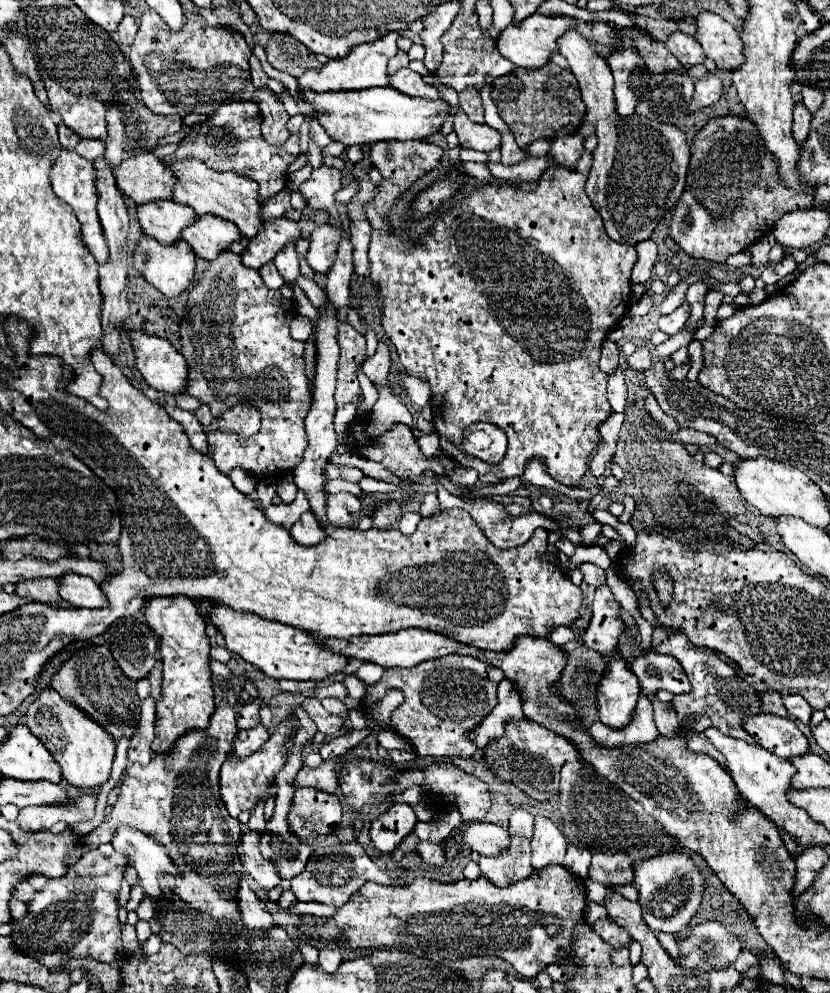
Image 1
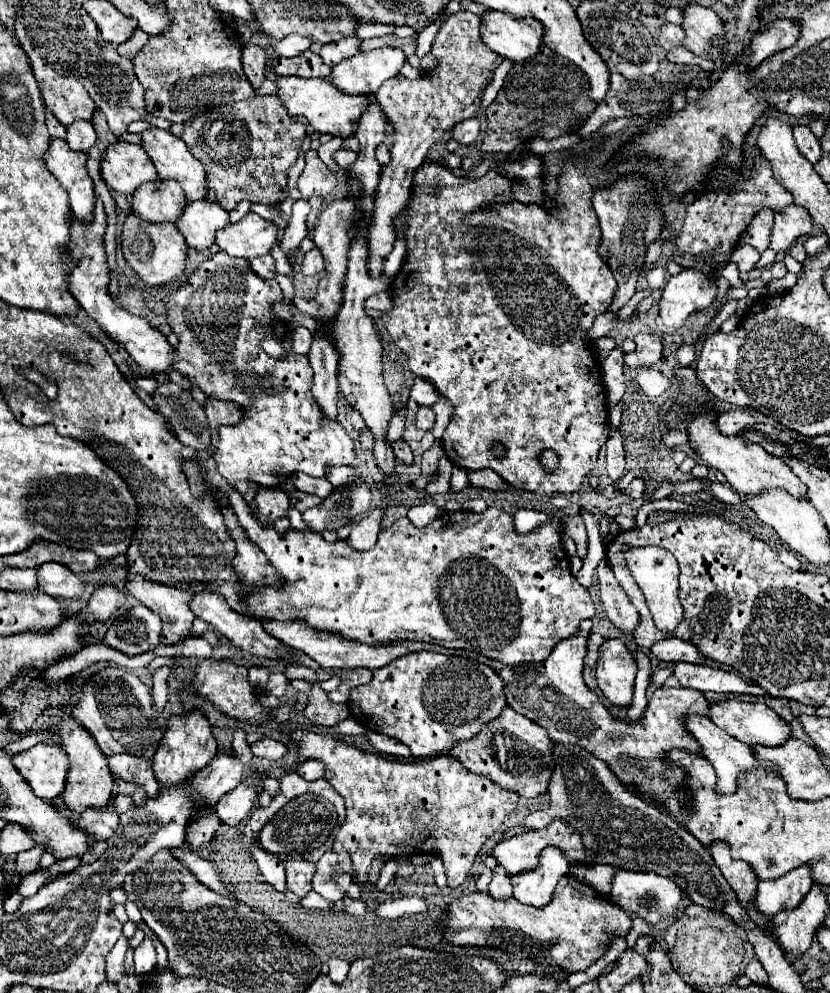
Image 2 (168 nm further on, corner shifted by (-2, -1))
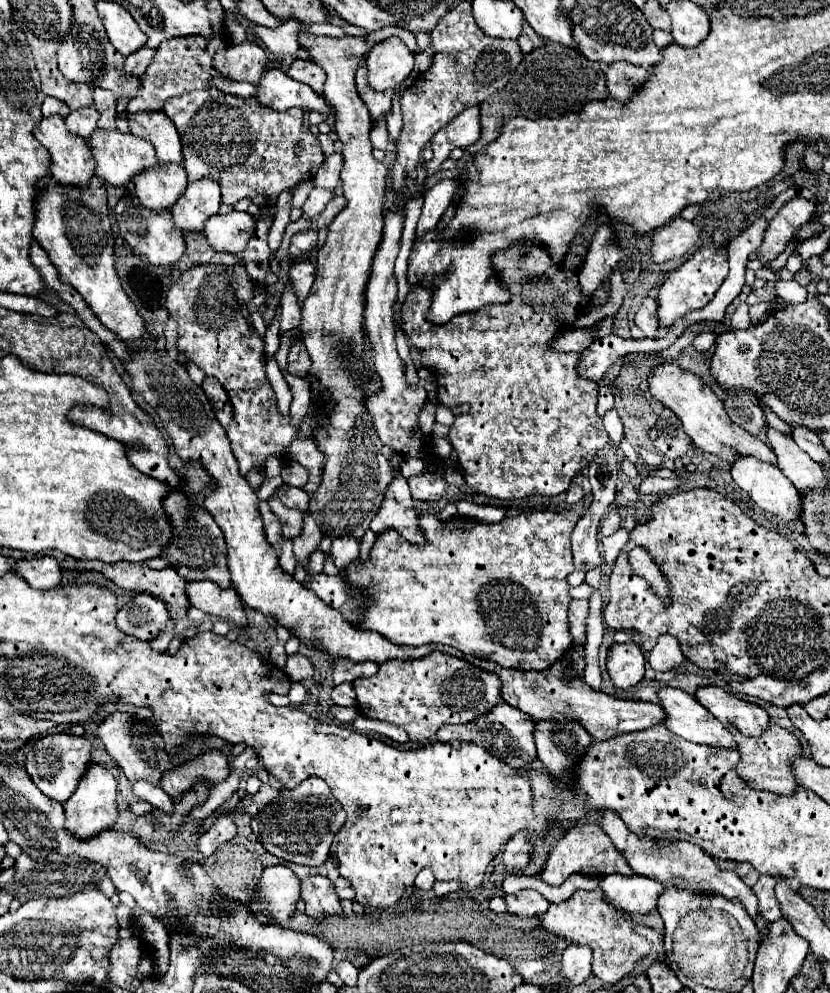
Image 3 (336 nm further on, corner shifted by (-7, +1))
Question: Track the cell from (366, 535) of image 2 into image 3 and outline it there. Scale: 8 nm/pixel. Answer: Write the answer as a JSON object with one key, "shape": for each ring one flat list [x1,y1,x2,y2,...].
{"shape":[[336,537,328,549,328,555,334,559,336,567,348,567,348,563,358,559,358,547,360,543,354,537]]}

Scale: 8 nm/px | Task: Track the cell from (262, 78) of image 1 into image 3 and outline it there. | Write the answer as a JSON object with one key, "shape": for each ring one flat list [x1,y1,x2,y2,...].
{"shape":[[244,41,218,51,212,61,212,67,232,81,258,83,266,69,266,51,254,41]]}

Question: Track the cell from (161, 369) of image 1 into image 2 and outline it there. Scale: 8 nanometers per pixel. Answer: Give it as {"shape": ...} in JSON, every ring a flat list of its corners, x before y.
{"shape":[[97,199,95,205,95,221,91,225,81,225,73,219,73,227,71,227,71,255,75,259,79,259,79,267,71,273,69,277,69,291,71,295,79,301,79,305,89,313,89,317,93,317,101,331,105,331,113,341,117,341,121,347,125,347,125,351,131,355,131,359,145,369,147,373,155,375,161,371,169,371,173,369,173,359,175,359,175,347,169,345,167,337,161,335,155,327,151,327,145,319,135,317,131,313,127,313,125,309,121,309,119,303,111,301,109,293,107,293,107,281,109,281,109,267,107,267,107,257,105,257,105,249,103,249,103,233,105,233,105,213,103,213,103,205]]}

